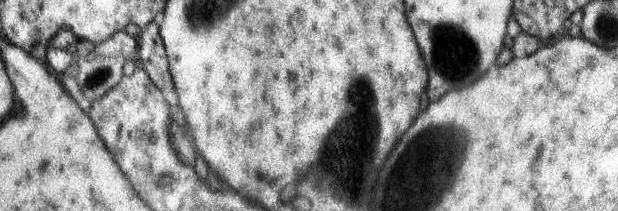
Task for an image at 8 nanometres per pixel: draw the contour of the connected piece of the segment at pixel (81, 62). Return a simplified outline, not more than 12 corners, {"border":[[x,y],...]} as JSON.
{"border":[[126,57],[78,60],[77,84],[92,103],[115,88]]}

